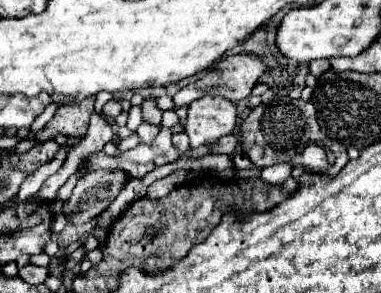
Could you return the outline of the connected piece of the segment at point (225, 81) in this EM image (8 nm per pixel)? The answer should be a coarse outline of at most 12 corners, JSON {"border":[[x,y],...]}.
{"border":[[235,54],[181,88],[173,102],[247,98],[265,72],[261,58]]}

